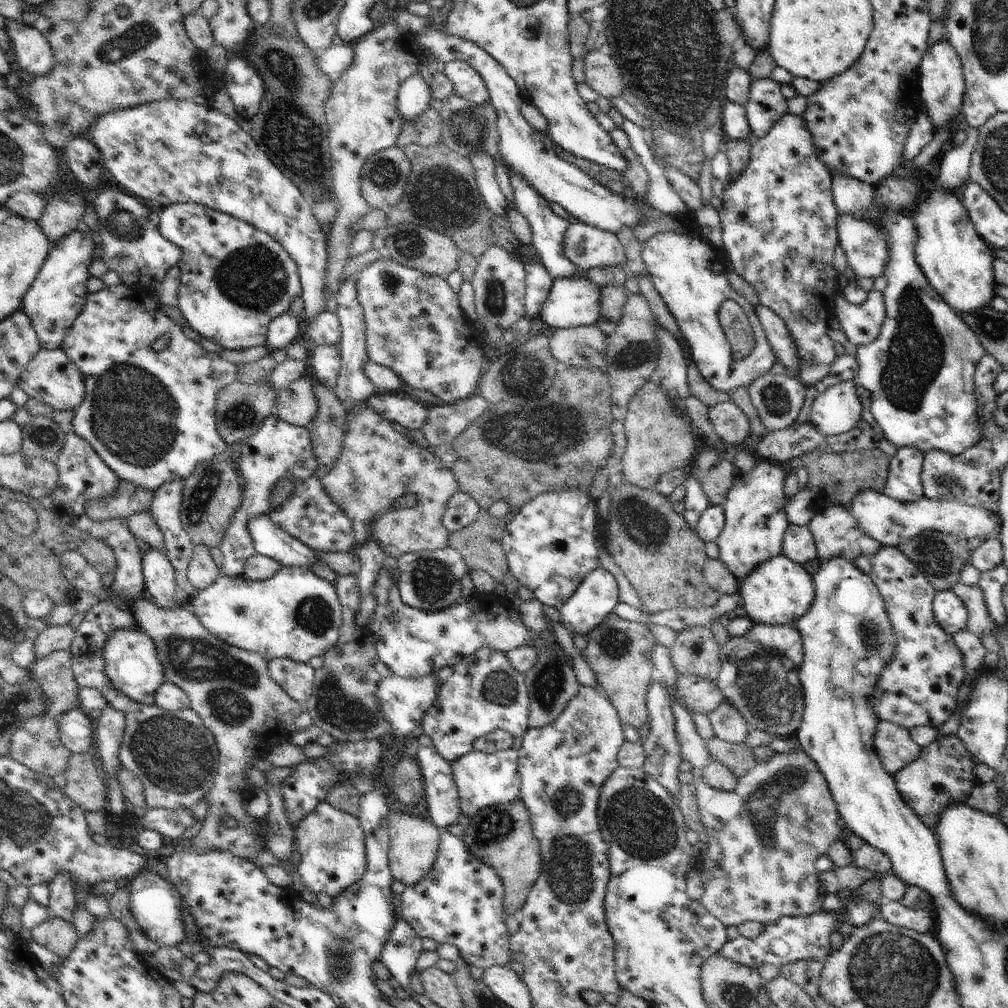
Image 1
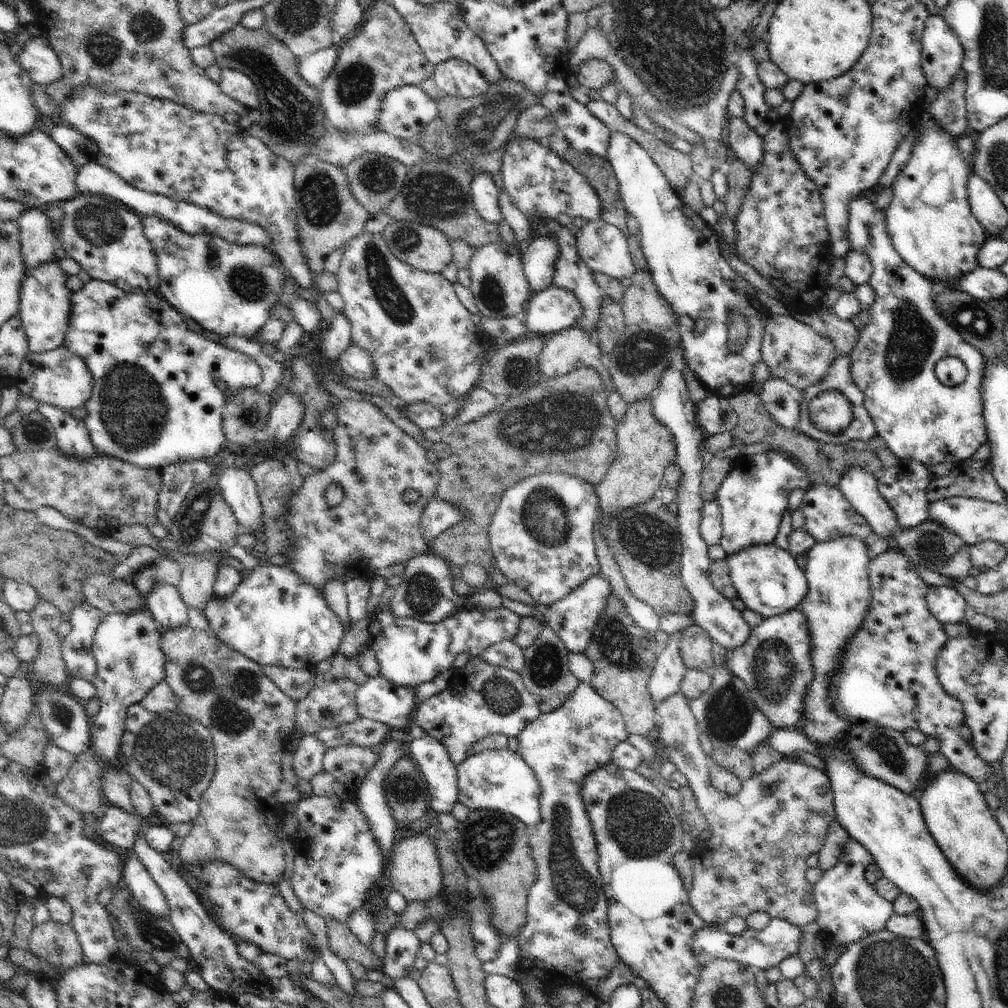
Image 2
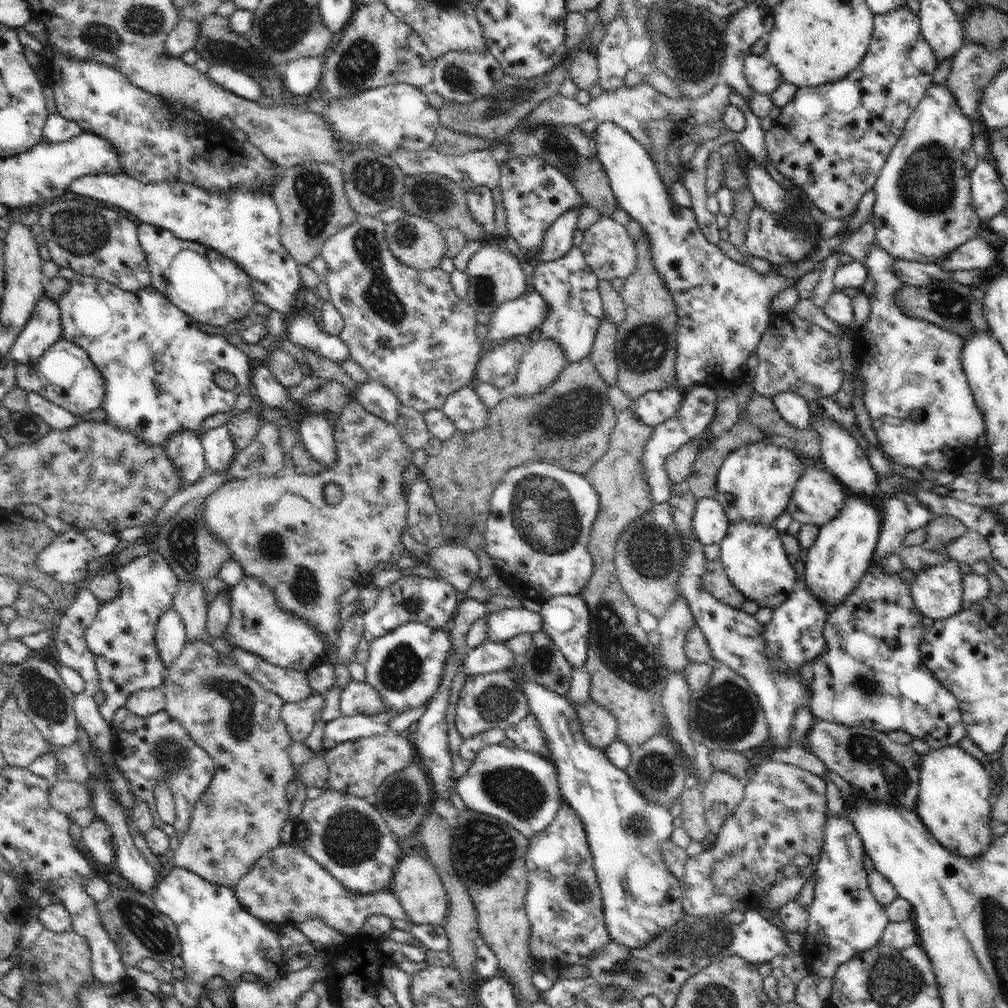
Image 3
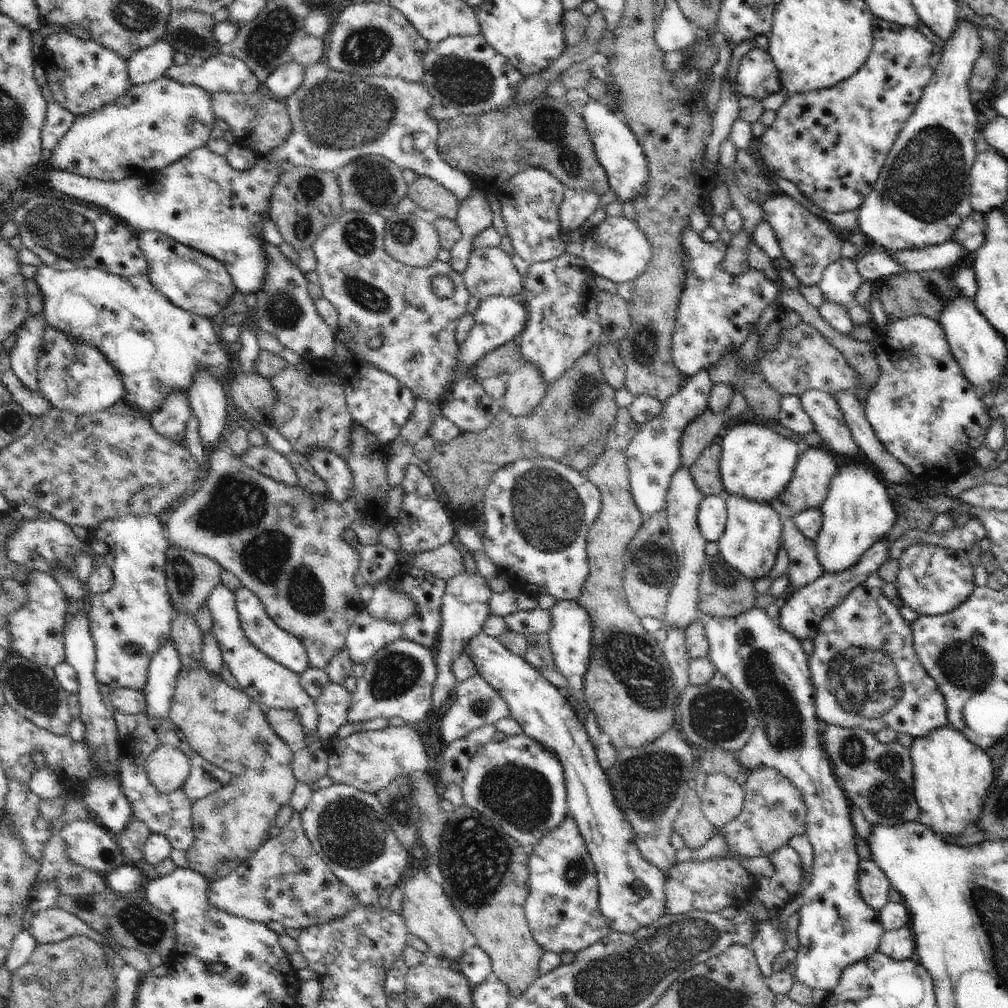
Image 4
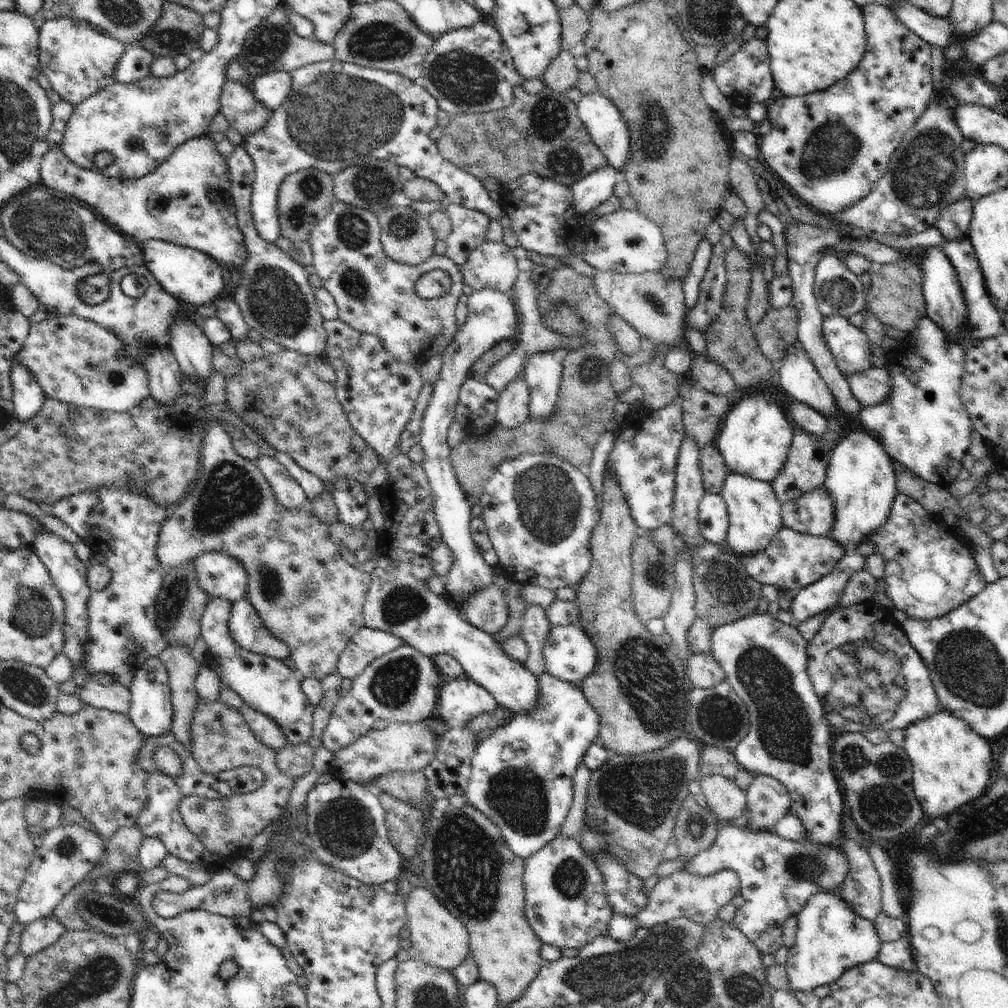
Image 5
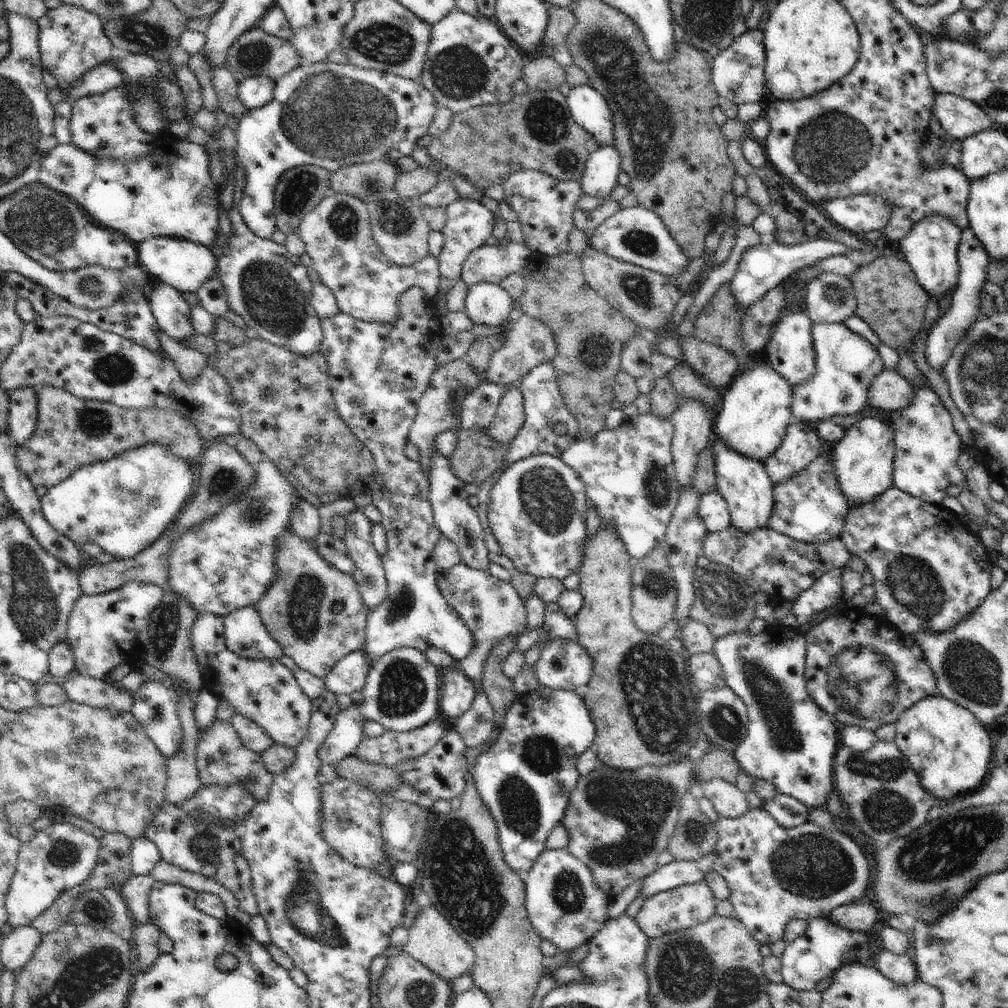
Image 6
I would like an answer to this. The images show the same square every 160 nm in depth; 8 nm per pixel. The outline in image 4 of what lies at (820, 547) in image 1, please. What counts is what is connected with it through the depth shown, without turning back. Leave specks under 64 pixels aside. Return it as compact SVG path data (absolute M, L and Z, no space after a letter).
M801 448L794 474L788 486L771 502L771 507L785 519L793 519L798 513L806 509L820 509L824 504L830 483L839 469L839 460L832 456L826 448Z

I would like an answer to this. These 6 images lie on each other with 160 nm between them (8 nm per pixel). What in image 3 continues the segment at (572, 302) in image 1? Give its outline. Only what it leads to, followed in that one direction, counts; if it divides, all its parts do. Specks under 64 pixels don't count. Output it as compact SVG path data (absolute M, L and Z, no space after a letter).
M530 289L520 298L501 304L496 312L490 316L491 323L489 328L489 340L484 344L484 348L488 349L494 344L508 341L509 339L526 339L531 340L536 334L539 326L548 318L549 306L542 296L541 292Z

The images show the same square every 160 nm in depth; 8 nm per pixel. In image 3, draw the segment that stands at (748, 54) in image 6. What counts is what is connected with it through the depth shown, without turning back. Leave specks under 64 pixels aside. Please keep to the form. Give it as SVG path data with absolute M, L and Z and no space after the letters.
M748 55L744 63L744 74L758 94L771 95L784 82L780 71L766 55Z

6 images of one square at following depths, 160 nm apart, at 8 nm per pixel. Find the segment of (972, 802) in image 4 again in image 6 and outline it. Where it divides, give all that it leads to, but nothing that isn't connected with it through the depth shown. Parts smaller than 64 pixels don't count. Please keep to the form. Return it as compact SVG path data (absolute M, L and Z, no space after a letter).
M935 692L932 696L920 700L912 708L903 712L894 724L897 726L894 740L896 746L908 759L919 783L938 802L946 803L946 800L954 800L956 796L976 790L988 776L994 759L994 748L992 748L988 730L978 722L972 712L959 704Z

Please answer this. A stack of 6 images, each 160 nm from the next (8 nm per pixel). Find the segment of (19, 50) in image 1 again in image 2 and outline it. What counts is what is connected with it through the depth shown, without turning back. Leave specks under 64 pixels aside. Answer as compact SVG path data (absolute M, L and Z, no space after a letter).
M44 36L28 39L17 61L34 83L46 86L61 78L60 59Z

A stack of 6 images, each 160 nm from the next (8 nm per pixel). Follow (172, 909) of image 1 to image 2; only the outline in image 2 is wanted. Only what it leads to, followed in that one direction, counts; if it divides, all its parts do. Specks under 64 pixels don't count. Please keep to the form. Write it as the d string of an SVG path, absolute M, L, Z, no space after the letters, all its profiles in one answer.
M132 856L125 860L122 885L130 890L146 912L156 918L169 920L170 907L167 898L139 858Z

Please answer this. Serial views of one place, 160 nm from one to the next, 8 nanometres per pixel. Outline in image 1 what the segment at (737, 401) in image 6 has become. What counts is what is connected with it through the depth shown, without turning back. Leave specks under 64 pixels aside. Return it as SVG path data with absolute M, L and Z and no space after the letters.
M757 460L749 474L738 474L727 494L723 507L725 525L715 540L719 546L719 559L739 582L755 569L783 552L783 536L789 525L785 509L785 478L781 465Z

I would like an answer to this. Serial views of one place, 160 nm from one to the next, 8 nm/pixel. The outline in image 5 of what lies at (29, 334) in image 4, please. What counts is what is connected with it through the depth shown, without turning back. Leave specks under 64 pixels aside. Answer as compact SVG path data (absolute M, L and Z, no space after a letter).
M13 360L11 382L13 390L11 402L14 404L14 414L22 424L26 424L42 409L46 400L45 393L42 386L34 380L32 372L26 370L23 364L16 364L16 360Z

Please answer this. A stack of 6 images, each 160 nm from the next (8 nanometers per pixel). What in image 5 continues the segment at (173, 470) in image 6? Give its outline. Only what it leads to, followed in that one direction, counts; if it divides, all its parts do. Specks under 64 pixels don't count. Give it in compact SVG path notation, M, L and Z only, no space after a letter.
M98 488L94 492L80 492L70 498L56 500L52 504L51 514L66 524L96 554L106 557L106 565L111 569L113 578L104 591L92 591L86 610L88 612L88 640L86 640L86 672L110 674L117 682L130 689L136 672L153 657L158 657L166 648L166 640L158 628L156 620L156 602L165 571L160 568L156 558L158 538L167 520L170 510L158 506L146 492L122 490L122 488Z

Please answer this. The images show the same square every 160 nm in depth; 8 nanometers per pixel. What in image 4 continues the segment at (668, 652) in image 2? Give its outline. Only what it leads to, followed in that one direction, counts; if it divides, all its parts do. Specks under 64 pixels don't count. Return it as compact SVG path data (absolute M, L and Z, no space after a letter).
M681 466L672 477L667 494L667 505L665 506L669 533L678 559L678 576L672 590L669 592L665 618L662 620L667 630L668 628L680 629L685 632L688 626L700 617L698 608L699 582L702 567L708 556L704 551L707 540L700 532L697 523L697 512L704 497L696 486L689 469Z

